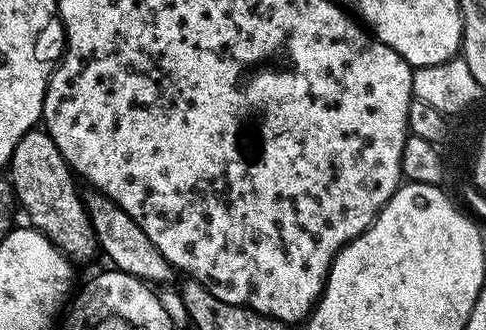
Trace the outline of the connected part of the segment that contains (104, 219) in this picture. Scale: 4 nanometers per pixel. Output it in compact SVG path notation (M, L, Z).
M90 189L88 193L84 195L85 211L91 220L100 253L109 257L108 265L135 276L140 282L158 284L157 282L171 281L175 277L174 268L165 259L163 252L159 252L155 244L151 244L147 232L143 232L143 228L135 224L135 220L131 220L131 216L127 216L127 212L123 212L123 208L115 204L115 200L111 200L100 190Z

